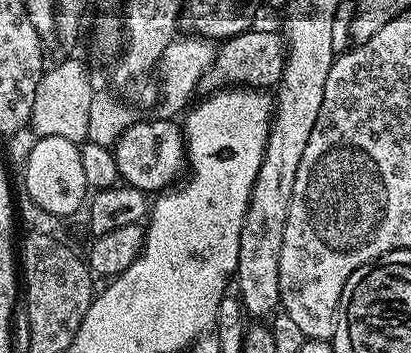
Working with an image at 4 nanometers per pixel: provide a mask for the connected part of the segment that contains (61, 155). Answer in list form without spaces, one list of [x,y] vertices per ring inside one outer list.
[[[60,135],[35,137],[32,142],[31,150],[27,153],[27,162],[23,165],[26,196],[46,213],[52,213],[60,219],[68,219],[67,217],[73,216],[79,208],[84,208],[89,197],[85,167],[81,167],[81,148]]]

